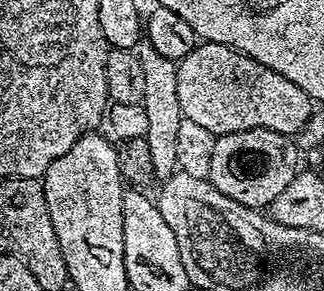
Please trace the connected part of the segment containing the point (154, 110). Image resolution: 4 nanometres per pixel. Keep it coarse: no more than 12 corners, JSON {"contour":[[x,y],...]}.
{"contour":[[142,38],[145,141],[157,180],[178,171],[178,61]]}

